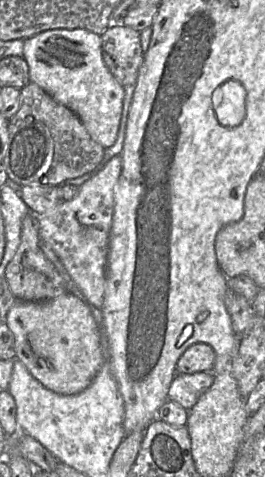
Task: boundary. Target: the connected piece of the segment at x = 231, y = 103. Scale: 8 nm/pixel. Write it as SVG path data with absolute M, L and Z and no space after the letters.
M228 80L212 94L216 117L223 126L239 125L245 117L246 90L236 80Z

